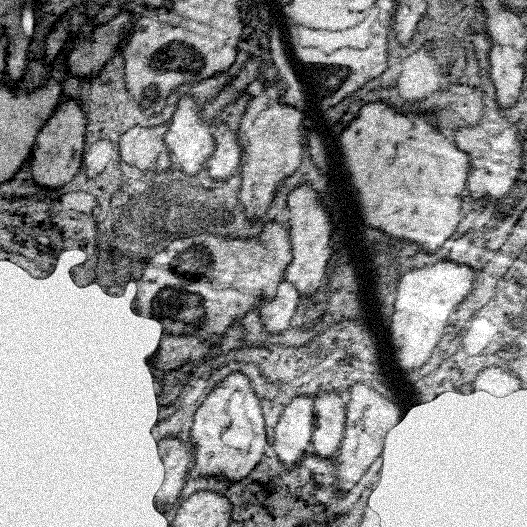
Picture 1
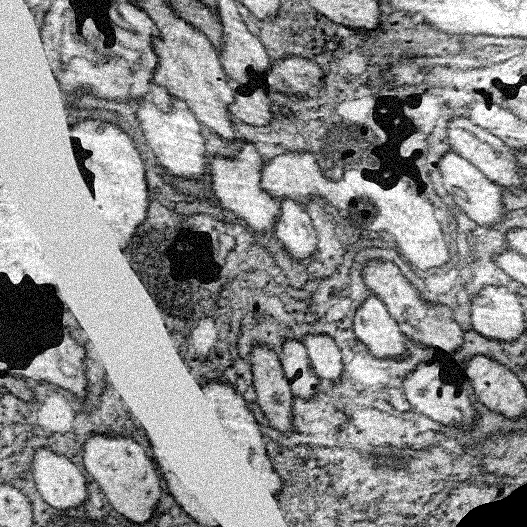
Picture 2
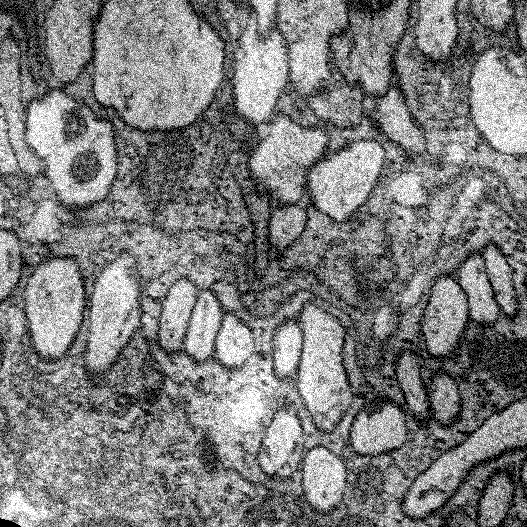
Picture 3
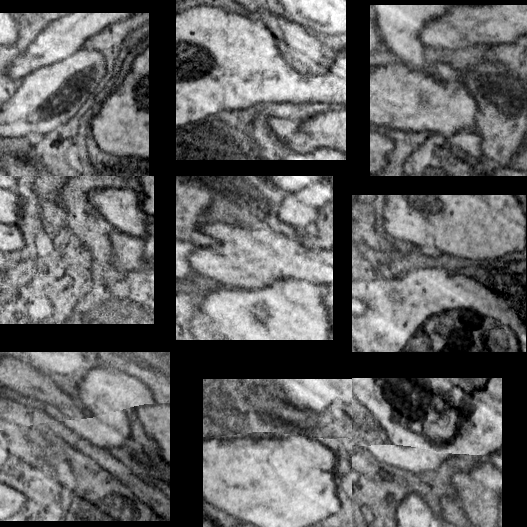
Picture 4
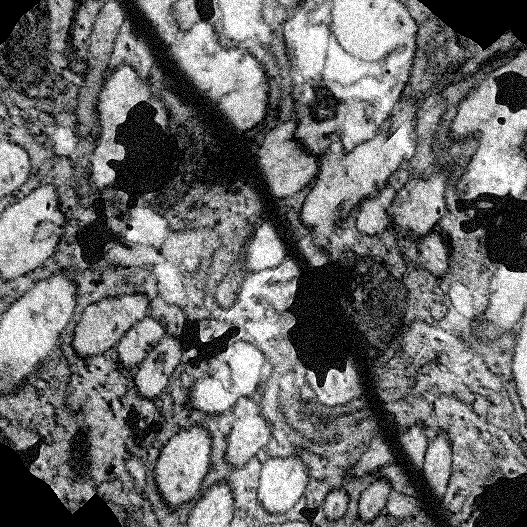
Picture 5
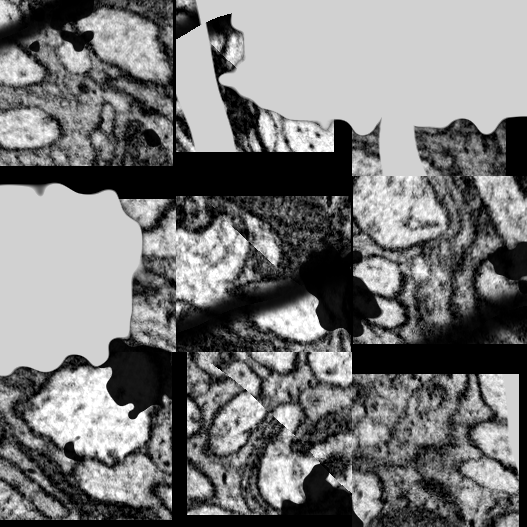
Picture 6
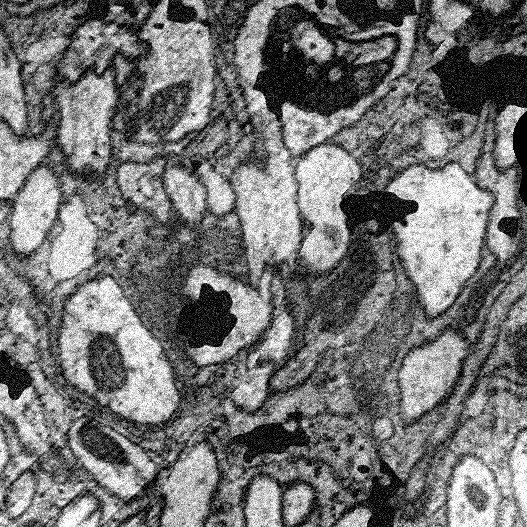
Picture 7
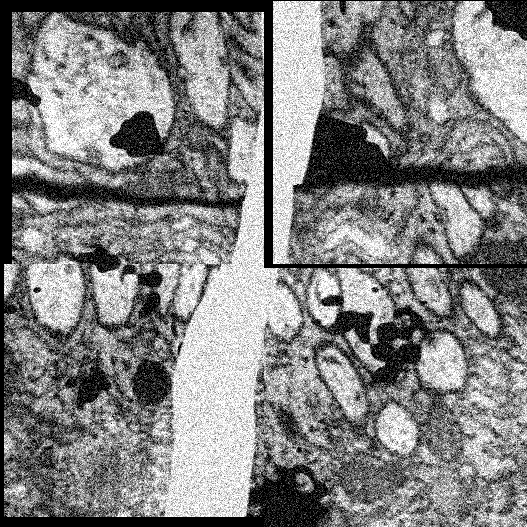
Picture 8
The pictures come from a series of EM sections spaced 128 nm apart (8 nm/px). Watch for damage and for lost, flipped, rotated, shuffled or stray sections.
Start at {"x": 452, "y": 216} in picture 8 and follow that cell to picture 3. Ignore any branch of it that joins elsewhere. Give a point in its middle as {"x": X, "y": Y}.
{"x": 445, "y": 320}

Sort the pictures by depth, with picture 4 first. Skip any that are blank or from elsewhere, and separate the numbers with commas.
4, 7, 6, 1, 5, 2, 3, 8

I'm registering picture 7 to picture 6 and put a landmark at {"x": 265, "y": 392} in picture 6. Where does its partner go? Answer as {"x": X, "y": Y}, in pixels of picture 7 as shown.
{"x": 47, "y": 438}

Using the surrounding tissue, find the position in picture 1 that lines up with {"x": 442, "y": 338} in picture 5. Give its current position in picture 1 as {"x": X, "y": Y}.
{"x": 84, "y": 186}

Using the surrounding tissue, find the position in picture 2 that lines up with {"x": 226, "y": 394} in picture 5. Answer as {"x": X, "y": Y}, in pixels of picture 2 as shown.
{"x": 411, "y": 361}

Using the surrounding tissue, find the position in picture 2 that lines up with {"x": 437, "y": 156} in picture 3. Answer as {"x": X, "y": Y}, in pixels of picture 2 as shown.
{"x": 322, "y": 64}

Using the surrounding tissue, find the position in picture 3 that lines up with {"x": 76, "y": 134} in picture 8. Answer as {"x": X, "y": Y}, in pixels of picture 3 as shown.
{"x": 126, "y": 60}

